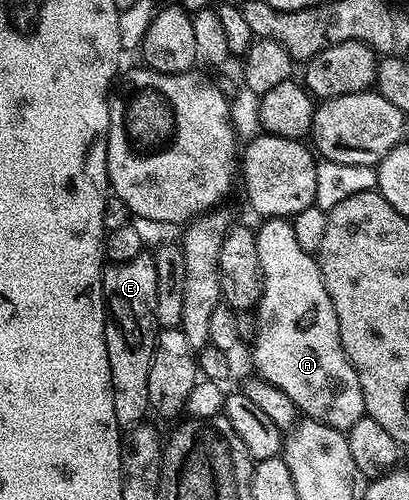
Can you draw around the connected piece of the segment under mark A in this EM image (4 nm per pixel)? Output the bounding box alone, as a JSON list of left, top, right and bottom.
[250,217,365,431]

